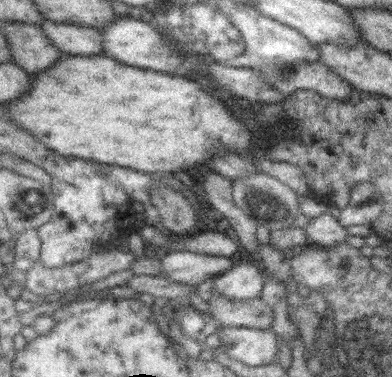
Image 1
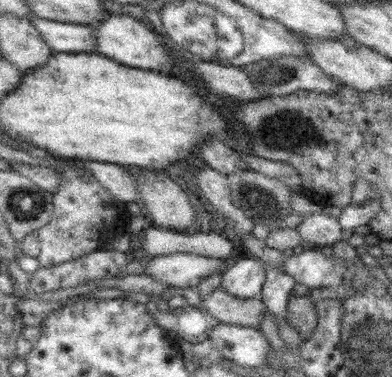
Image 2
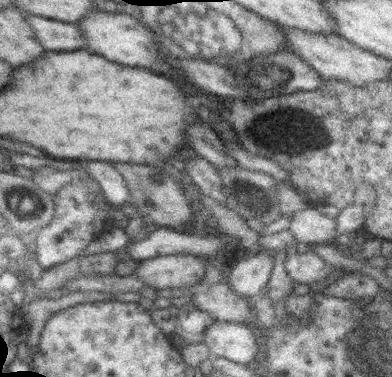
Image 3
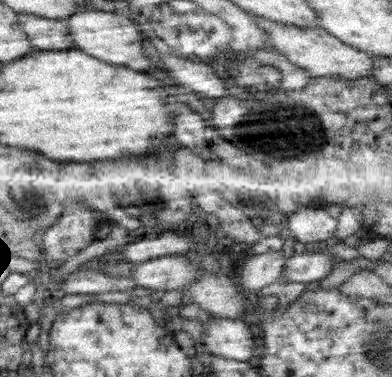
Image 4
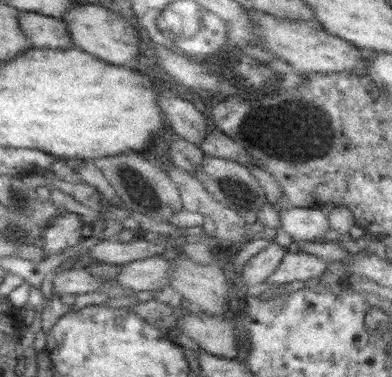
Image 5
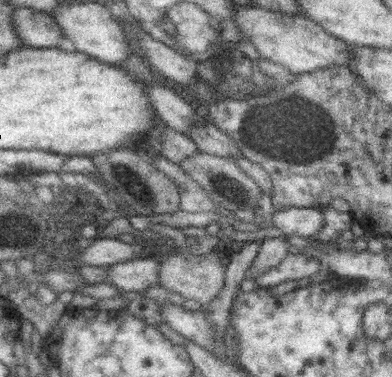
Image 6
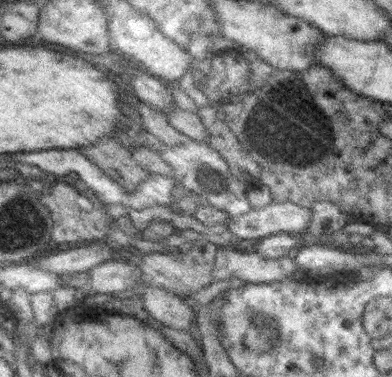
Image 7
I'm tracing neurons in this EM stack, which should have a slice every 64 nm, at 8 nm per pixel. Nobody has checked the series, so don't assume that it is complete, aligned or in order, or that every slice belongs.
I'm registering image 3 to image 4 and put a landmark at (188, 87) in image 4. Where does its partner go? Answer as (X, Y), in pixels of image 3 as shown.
(193, 87)

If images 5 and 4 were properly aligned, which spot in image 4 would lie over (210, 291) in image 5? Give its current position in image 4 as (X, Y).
(215, 291)

